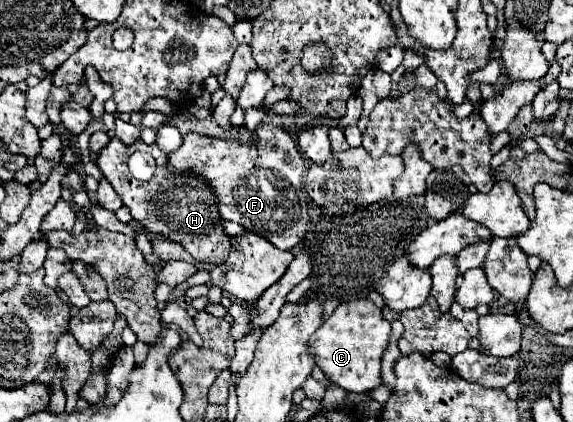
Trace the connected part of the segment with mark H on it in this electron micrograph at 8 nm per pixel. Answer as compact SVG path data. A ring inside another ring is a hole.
M113 137L109 145L99 153L97 157L97 167L103 171L105 179L113 185L121 201L131 209L133 221L139 223L145 233L149 235L161 235L163 239L173 239L179 245L183 245L195 259L203 263L223 263L233 245L225 229L221 227L223 219L219 215L219 205L217 205L217 195L211 185L207 185L199 175L189 173L189 171L171 171L169 169L169 155L163 153L157 143L145 145L141 139L137 139L131 145L125 145L119 137ZM135 151L147 151L149 155L155 157L157 169L153 179L149 181L137 181L131 177L127 169L127 159Z

